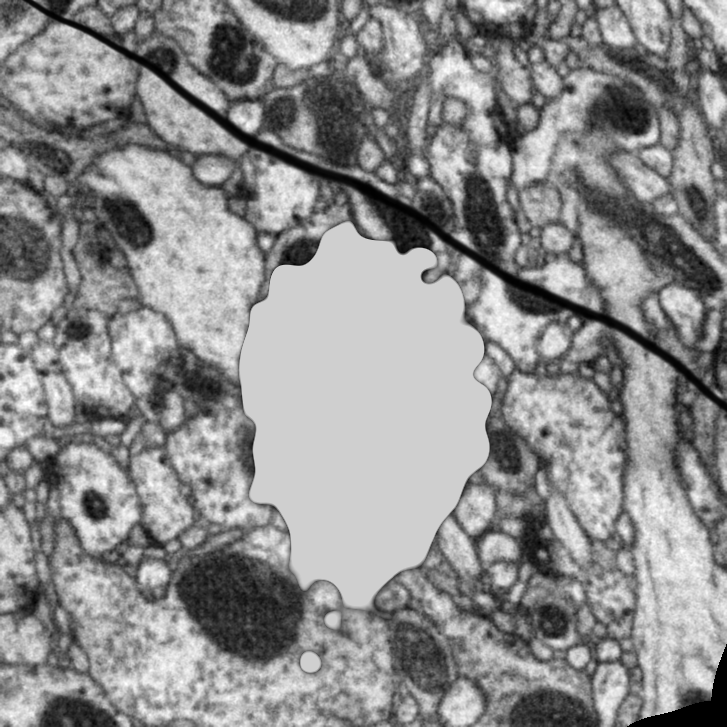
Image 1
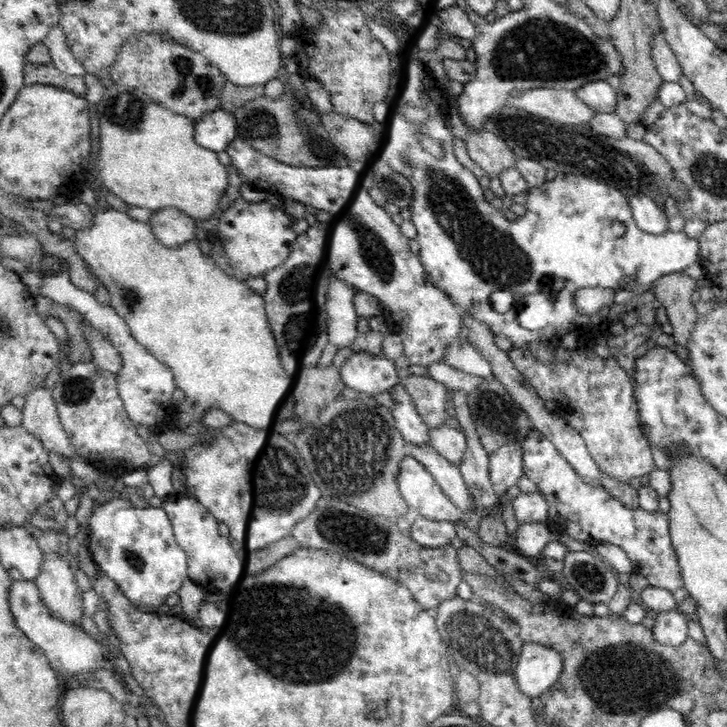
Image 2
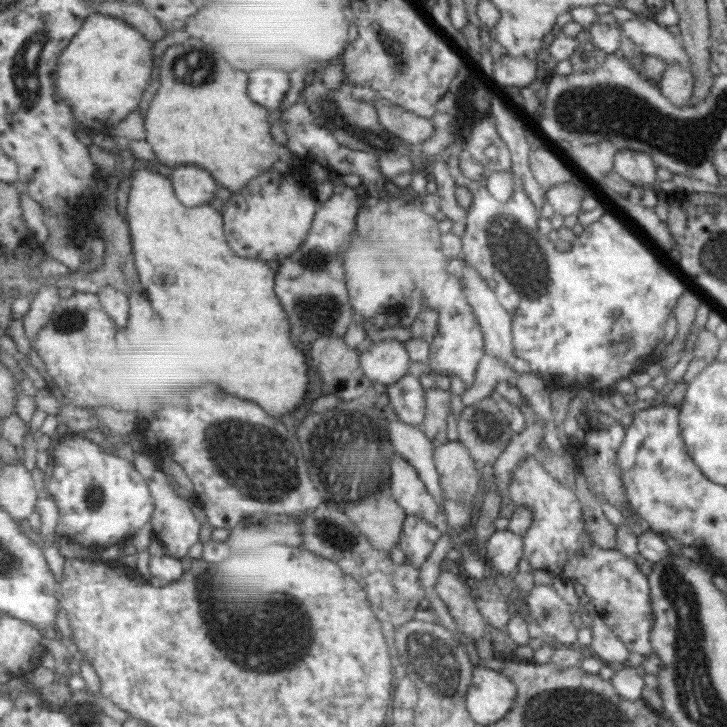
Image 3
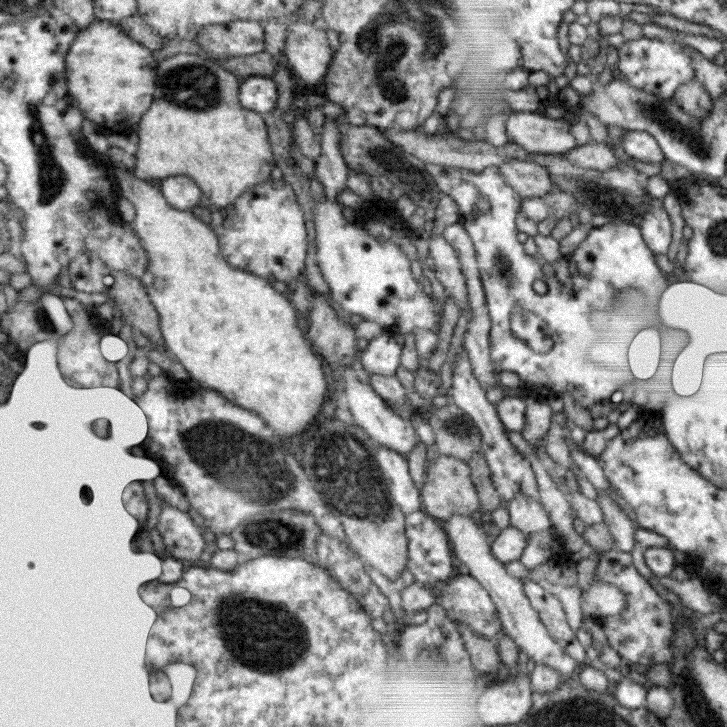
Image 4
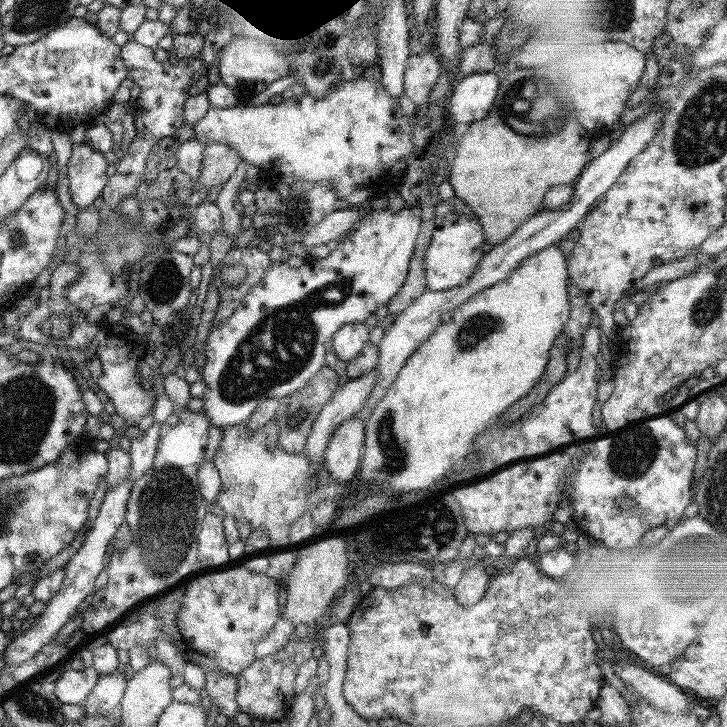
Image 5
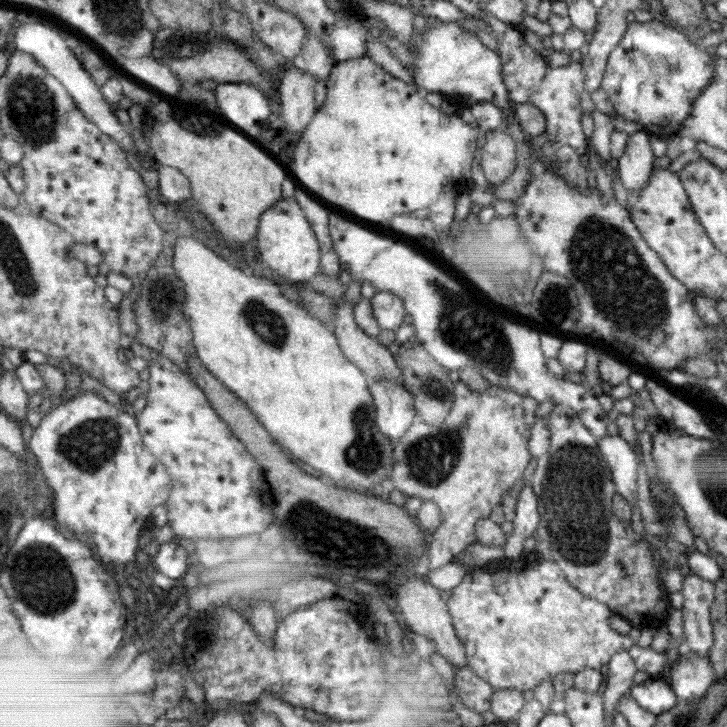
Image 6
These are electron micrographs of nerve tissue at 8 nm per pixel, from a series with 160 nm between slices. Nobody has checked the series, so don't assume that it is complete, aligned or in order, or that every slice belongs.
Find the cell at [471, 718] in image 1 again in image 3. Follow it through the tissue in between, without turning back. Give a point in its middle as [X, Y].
[490, 696]

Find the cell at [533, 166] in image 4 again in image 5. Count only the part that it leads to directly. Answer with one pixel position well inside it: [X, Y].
[218, 162]

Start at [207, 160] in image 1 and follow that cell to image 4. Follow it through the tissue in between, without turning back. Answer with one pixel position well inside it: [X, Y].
[183, 194]

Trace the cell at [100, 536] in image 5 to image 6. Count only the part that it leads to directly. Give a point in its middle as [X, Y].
[622, 461]

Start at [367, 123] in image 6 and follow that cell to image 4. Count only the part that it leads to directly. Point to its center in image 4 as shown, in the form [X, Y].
[535, 133]

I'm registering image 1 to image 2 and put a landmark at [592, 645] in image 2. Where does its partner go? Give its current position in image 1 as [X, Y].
[536, 683]

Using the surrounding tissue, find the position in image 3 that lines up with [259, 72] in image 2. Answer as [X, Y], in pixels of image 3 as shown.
[324, 41]

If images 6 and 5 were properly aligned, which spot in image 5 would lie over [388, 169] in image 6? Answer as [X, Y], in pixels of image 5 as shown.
[332, 158]

